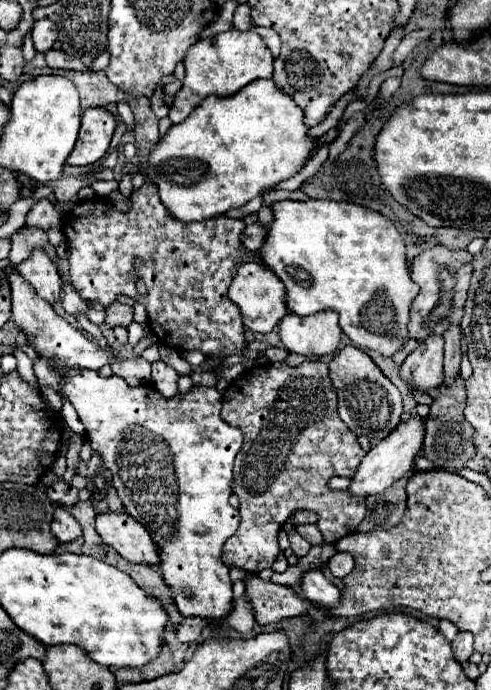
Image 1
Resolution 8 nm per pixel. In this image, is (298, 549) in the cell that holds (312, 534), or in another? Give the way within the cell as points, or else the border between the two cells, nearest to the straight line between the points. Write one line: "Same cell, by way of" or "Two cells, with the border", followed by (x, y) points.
Two cells, with the border (295, 529), (296, 532), (298, 532), (298, 534), (300, 534), (302, 538), (305, 538), (311, 545)

